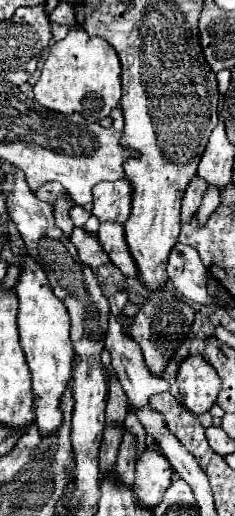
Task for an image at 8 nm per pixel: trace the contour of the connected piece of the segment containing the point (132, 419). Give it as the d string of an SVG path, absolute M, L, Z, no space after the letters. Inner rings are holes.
M128 412L125 418L125 428L127 431L132 433L136 438L136 457L135 461L137 462L140 455L145 451L146 449L146 431L143 428L143 426L140 424L138 418L134 413Z

